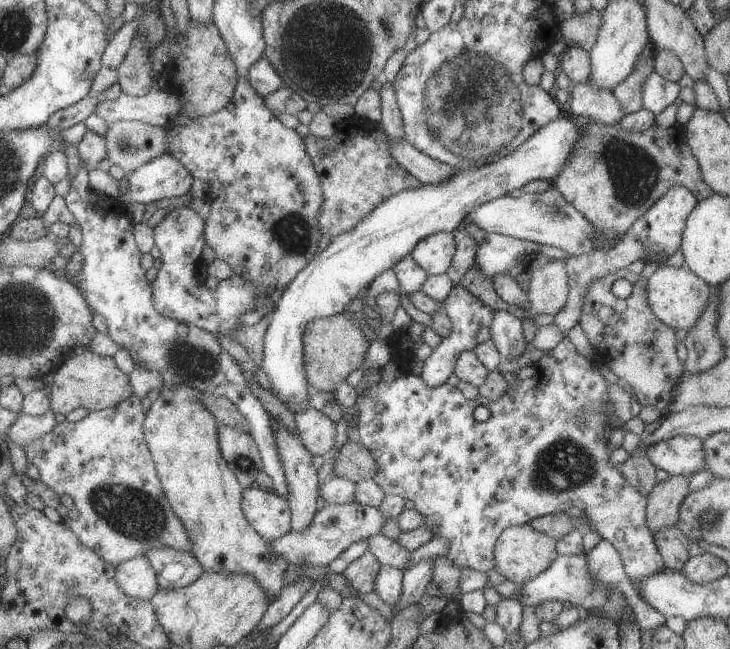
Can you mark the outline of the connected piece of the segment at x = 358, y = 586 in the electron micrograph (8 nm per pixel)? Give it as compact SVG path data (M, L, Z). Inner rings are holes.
M365 551L357 559L350 562L340 573L345 579L345 584L355 592L355 594L365 594L374 590L374 578L380 564L369 551Z

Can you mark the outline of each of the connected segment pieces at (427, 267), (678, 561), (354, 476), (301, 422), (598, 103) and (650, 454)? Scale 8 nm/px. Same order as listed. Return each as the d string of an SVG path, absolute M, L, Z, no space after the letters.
M439 231L422 238L409 255L427 275L440 275L449 268L455 247L452 233Z
M675 525L659 527L652 537L665 568L681 571L689 558L687 548L691 541Z
M347 441L334 453L331 474L339 478L350 480L355 484L363 479L371 479L376 473L374 458L359 442Z
M316 409L294 412L294 424L303 446L312 455L327 456L334 451L335 423Z
M588 80L570 84L568 91L571 103L567 113L573 118L585 116L591 121L617 125L627 115L611 91L597 88Z
M677 435L654 442L644 455L669 475L691 476L704 468L702 441L697 437Z

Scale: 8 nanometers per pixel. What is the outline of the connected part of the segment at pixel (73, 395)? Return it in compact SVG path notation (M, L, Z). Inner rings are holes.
M85 350L81 354L71 354L53 373L49 392L50 410L63 415L77 407L98 411L119 404L129 398L131 393L128 376L117 368L113 357L99 356L93 351Z

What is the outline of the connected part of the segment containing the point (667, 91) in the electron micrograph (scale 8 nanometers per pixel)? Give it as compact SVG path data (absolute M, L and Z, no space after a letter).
M653 71L643 81L642 107L656 115L666 106L678 101L679 89L676 82L665 80Z

